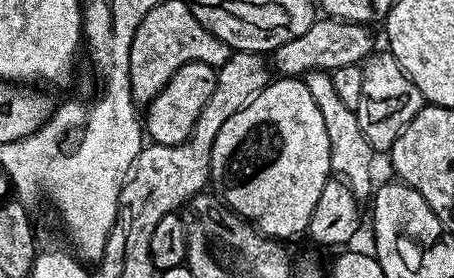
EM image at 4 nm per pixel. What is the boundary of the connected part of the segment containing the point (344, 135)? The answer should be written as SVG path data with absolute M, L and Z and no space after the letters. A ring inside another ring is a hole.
M308 72L304 77L308 86L308 94L312 94L320 115L324 118L324 130L328 130L328 146L330 147L330 170L337 179L343 180L348 190L359 202L369 201L376 188L374 180L374 147L364 138L364 130L360 130L360 122L355 109L344 106L340 94L332 86L332 78L328 72Z

